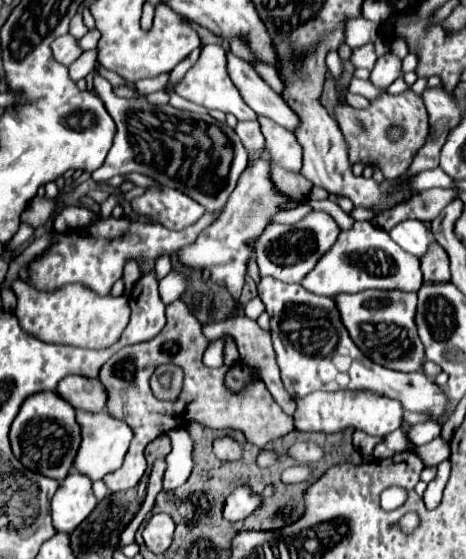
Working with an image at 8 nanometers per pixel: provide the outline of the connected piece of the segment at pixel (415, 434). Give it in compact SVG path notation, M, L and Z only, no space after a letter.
M425 421L425 423L417 423L417 425L411 425L409 429L409 439L413 445L425 445L429 441L433 441L435 437L439 437L441 433L441 425L439 423L433 423L433 421Z

